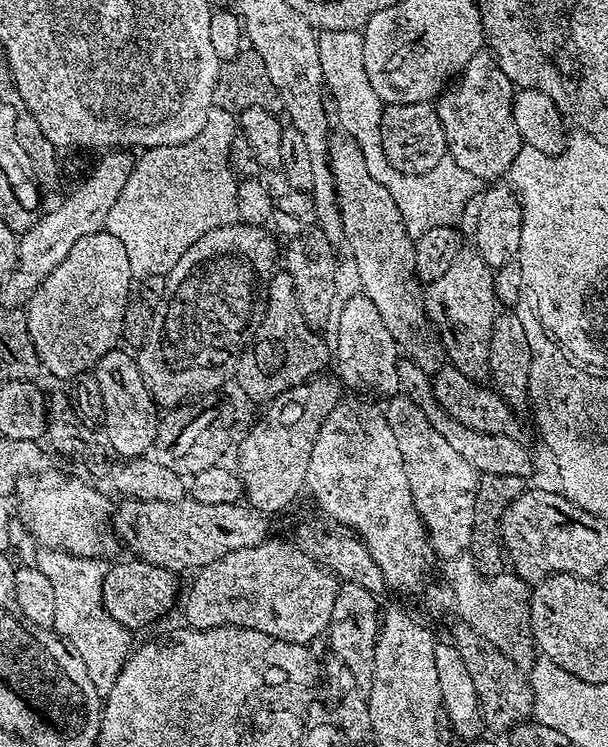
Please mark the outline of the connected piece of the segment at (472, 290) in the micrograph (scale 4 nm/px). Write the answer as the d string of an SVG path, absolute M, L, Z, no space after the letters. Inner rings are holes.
M475 250L457 255L456 261L434 283L422 292L422 311L427 323L436 327L440 344L448 355L447 363L458 369L467 379L484 382L489 379L488 359L492 327L498 315L494 294L494 272L488 268Z

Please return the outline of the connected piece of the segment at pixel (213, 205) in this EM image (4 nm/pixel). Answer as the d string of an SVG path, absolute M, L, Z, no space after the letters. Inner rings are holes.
M213 107L212 113L208 116L206 126L202 126L202 130L190 142L179 144L178 146L158 146L157 148L149 148L139 153L138 159L133 163L132 173L126 182L126 186L122 186L122 194L118 194L118 202L114 202L114 210L110 210L106 230L110 234L114 234L114 238L118 238L118 242L122 242L122 247L126 249L126 258L130 258L130 270L133 277L143 278L145 276L162 276L167 277L168 272L182 258L182 254L186 254L186 250L190 250L190 246L194 246L194 242L198 242L198 238L202 238L207 232L215 228L221 228L224 224L229 223L233 219L234 209L236 206L236 185L238 180L232 176L227 166L227 152L231 148L231 142L238 136L238 120L231 112L223 112L221 108Z

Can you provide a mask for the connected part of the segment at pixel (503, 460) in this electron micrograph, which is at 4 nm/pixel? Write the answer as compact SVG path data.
M401 359L397 366L397 376L400 379L399 391L407 396L422 414L426 414L426 422L442 434L442 438L449 446L454 449L461 458L466 458L470 466L476 468L480 474L498 474L499 476L518 476L528 478L532 472L532 460L528 457L528 452L522 445L518 444L511 435L494 435L492 433L478 433L476 430L462 426L461 422L456 422L450 418L437 404L433 394L429 375L425 375L412 360Z

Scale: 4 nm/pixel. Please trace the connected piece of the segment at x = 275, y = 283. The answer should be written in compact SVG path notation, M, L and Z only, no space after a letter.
M280 270L267 281L268 300L264 304L264 317L249 345L236 363L234 384L258 403L276 400L283 392L291 393L299 384L317 379L330 364L330 348L324 345L319 331L308 327L296 301L292 280Z

